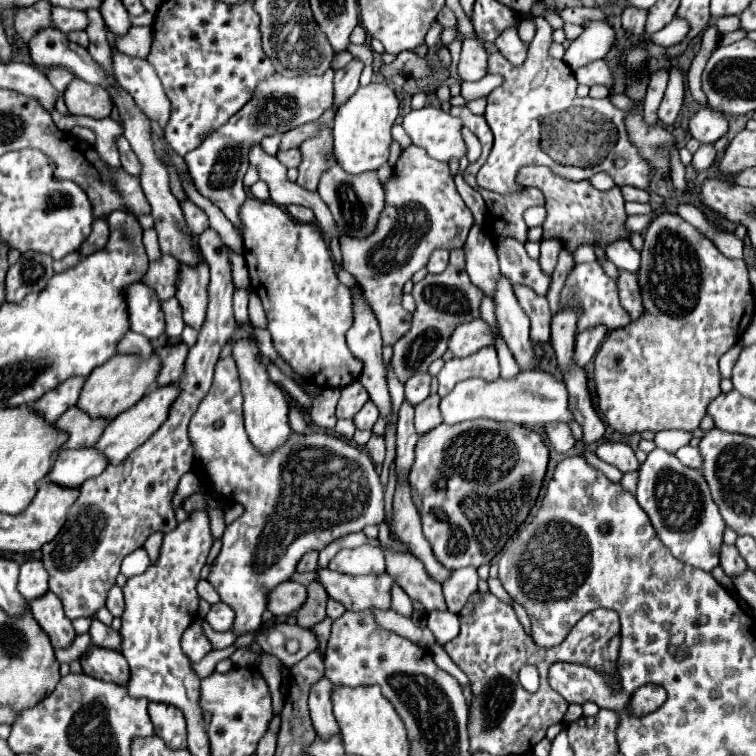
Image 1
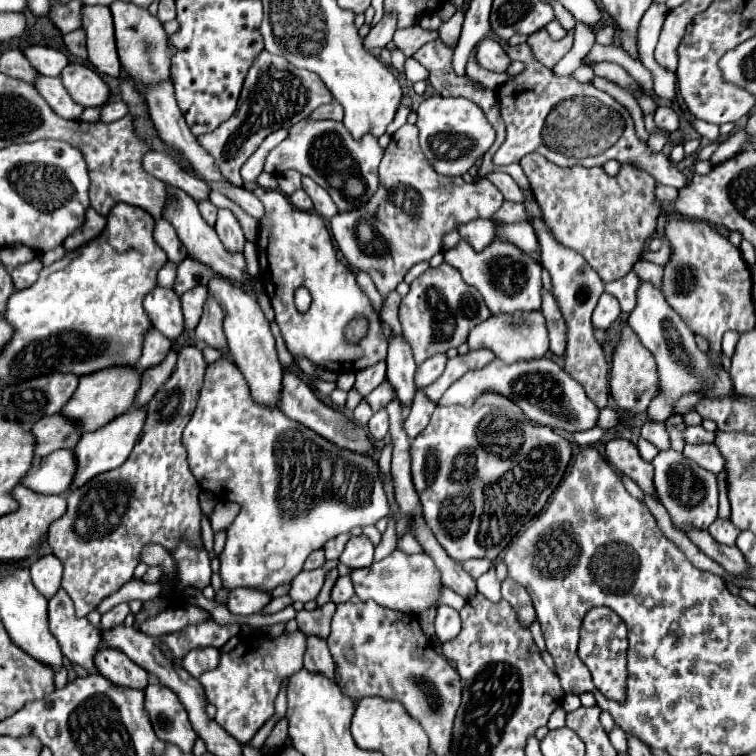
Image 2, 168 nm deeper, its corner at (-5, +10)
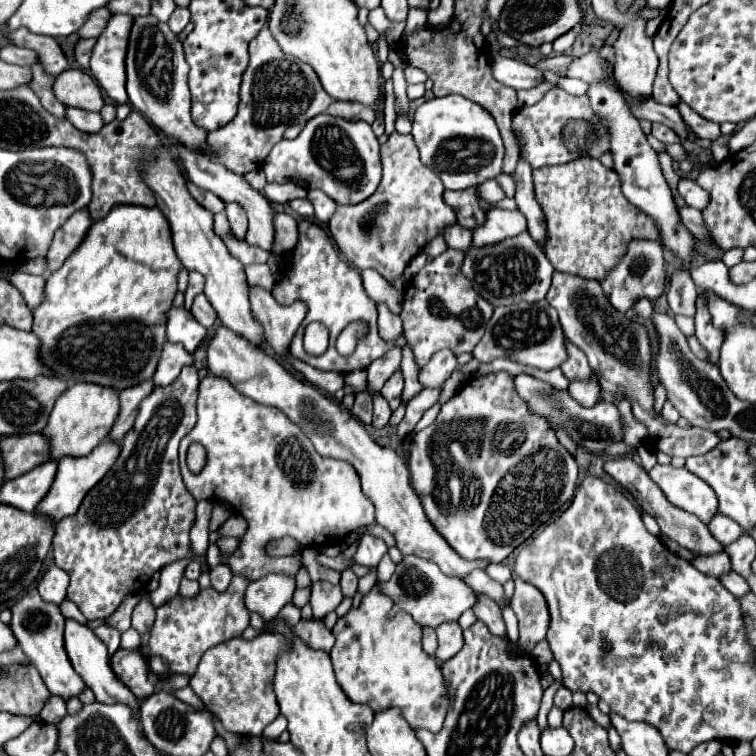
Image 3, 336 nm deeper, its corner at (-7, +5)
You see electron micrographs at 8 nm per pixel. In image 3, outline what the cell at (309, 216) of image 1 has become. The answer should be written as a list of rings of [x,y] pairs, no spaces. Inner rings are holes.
[[[293,199],[289,201],[291,209],[301,217],[301,219],[313,219],[313,207],[309,203],[309,199]]]

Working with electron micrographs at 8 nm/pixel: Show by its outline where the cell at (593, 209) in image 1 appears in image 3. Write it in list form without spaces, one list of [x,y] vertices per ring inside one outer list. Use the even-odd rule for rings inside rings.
[[[579,157],[563,165],[535,169],[533,189],[547,223],[543,249],[555,271],[601,281],[615,261],[619,261],[629,239],[659,237],[659,233],[655,233],[655,223],[651,223],[651,219],[647,219],[637,207],[627,203],[619,187],[619,177],[601,165],[599,159]]]

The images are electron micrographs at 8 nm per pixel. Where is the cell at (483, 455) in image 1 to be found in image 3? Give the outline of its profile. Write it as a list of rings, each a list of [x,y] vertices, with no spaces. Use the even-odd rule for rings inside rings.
[[[507,371],[471,377],[439,411],[433,425],[419,431],[411,441],[409,457],[411,483],[419,495],[433,527],[449,545],[469,561],[505,561],[523,541],[527,541],[553,513],[567,505],[577,489],[577,463],[555,439],[545,417],[529,411],[515,391],[513,375]]]

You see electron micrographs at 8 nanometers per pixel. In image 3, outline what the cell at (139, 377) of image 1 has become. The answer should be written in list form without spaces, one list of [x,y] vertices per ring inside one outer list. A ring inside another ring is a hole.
[[[75,383],[57,401],[49,415],[47,427],[41,435],[49,439],[49,461],[61,457],[85,457],[89,455],[111,431],[119,415],[119,399],[109,387],[99,387],[95,383]]]

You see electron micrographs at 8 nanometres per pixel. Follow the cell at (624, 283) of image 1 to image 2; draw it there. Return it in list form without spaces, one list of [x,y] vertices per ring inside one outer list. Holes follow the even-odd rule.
[[[641,282],[637,288],[637,306],[629,314],[629,326],[653,352],[661,374],[661,394],[649,404],[649,420],[665,422],[671,416],[671,406],[679,398],[679,394],[705,390],[707,398],[717,398],[733,392],[729,374],[725,374],[723,368],[715,368],[711,360],[705,358],[705,354],[697,348],[695,334],[685,326],[685,322],[681,322],[679,314],[665,302],[661,290],[657,290],[651,282]]]

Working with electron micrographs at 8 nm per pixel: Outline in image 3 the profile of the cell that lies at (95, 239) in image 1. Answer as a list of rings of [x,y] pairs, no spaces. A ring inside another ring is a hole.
[[[79,209],[75,211],[63,227],[59,227],[55,231],[55,237],[53,237],[53,243],[45,255],[47,259],[47,269],[49,271],[57,271],[65,259],[79,247],[79,243],[83,241],[85,237],[85,231],[91,227],[91,217],[89,217],[89,211],[87,209]]]

